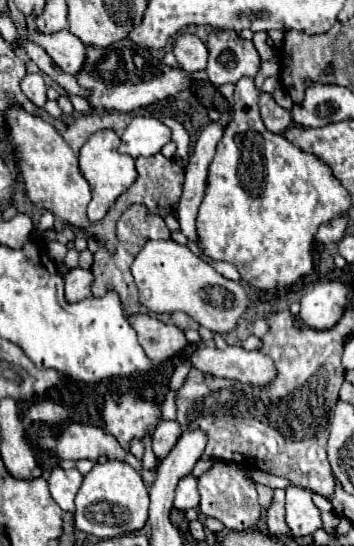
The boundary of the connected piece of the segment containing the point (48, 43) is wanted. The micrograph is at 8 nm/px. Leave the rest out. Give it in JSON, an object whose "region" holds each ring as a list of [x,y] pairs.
{"region":[[[38,30],[30,36],[38,46],[42,46],[52,60],[68,74],[76,76],[80,72],[80,66],[84,66],[84,54],[86,46],[68,30],[62,30],[58,34],[40,34]]]}

